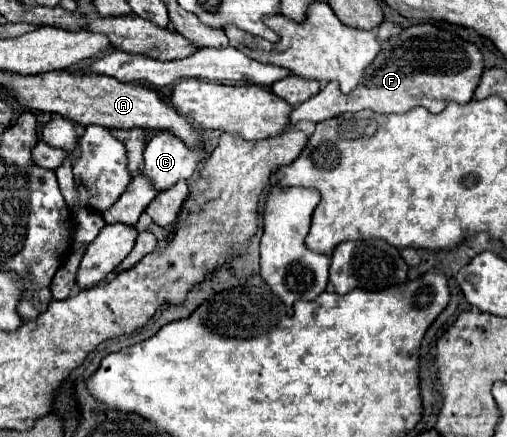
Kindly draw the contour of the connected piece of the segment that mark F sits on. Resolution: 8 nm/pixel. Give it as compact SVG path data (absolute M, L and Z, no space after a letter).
M416 24L404 28L398 36L382 44L380 56L372 62L372 68L360 82L360 88L350 94L342 94L336 84L328 84L310 100L302 102L290 112L290 124L296 126L302 120L308 122L324 122L334 116L346 112L358 112L370 108L378 114L390 112L408 112L414 106L424 106L430 112L442 112L448 102L468 104L476 86L480 84L480 76L484 72L482 52L464 42L460 36L444 32L434 24Z

